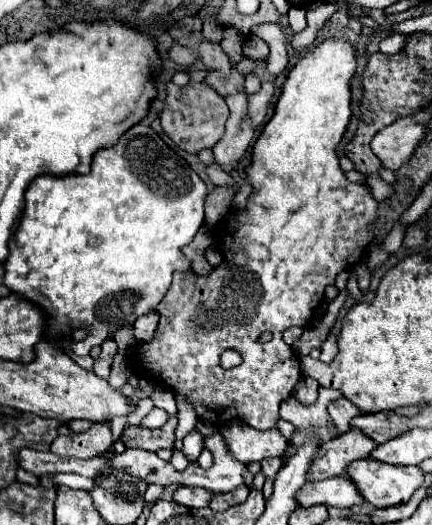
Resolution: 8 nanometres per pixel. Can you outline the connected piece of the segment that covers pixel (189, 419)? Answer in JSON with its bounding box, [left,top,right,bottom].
[175,395,197,439]

